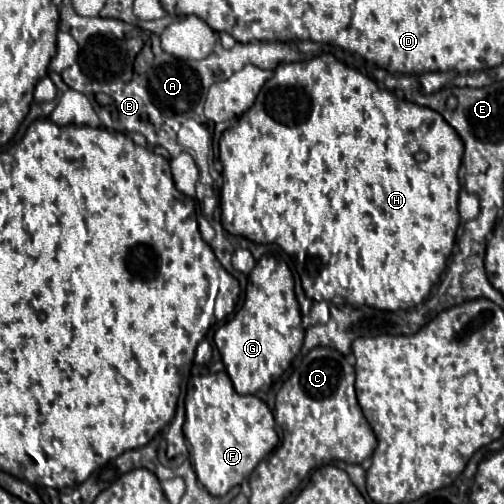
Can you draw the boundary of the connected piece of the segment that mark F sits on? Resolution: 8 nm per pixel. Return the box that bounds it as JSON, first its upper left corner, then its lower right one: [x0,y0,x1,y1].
[184,371,280,497]

